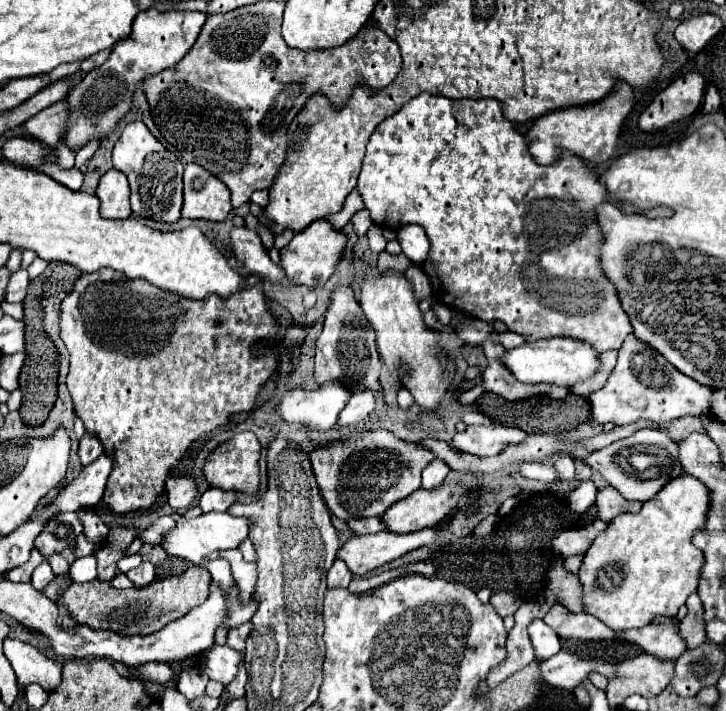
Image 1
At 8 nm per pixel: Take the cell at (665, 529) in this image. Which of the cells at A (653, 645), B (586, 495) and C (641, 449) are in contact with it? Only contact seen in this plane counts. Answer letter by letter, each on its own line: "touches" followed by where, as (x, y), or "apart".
A: touches (634, 628)
B: apart
C: touches (662, 487)

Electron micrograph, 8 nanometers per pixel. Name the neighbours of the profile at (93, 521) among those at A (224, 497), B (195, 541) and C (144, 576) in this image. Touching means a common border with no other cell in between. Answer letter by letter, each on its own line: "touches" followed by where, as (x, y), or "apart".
A: apart
B: apart
C: apart

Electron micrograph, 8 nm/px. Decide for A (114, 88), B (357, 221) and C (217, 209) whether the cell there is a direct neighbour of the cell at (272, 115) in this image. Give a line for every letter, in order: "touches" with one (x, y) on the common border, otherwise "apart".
A: touches (180, 59)
B: apart
C: touches (215, 177)

